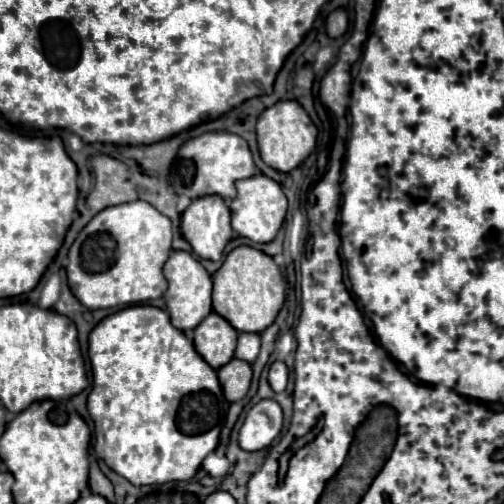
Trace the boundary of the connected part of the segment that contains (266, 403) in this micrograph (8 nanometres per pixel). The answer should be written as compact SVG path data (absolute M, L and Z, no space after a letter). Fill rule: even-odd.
M261 399L253 405L239 431L239 447L245 451L261 451L281 433L283 409L275 399Z

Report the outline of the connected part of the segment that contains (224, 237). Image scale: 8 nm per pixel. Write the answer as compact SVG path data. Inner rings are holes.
M205 195L191 201L181 219L183 237L201 259L219 261L233 237L231 211L219 195Z

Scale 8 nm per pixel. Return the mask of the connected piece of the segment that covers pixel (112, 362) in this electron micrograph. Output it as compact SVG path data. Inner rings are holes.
M131 305L121 311L115 311L101 319L95 329L89 335L89 359L93 369L93 389L87 397L87 409L95 423L95 453L121 477L125 477L129 483L141 487L141 485L155 485L155 483L169 483L169 481L189 481L195 477L195 473L201 467L201 461L217 447L219 433L221 433L221 421L225 421L225 411L229 407L227 399L221 393L221 385L217 381L215 369L195 351L195 345L185 337L183 331L175 329L169 321L169 313L165 313L159 307L153 305Z

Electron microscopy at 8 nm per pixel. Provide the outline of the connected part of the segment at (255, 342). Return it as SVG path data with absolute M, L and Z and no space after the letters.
M239 333L235 357L253 363L259 353L259 335L257 333Z

